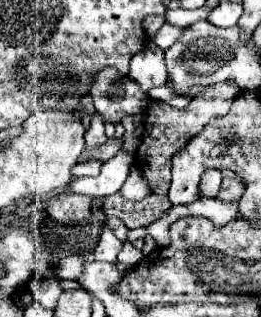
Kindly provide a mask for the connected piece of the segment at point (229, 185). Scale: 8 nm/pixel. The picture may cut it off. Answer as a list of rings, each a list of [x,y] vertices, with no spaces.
[[[235,175],[233,179],[223,179],[219,199],[221,201],[235,201],[243,195],[243,191],[245,191],[245,181],[239,175]]]

